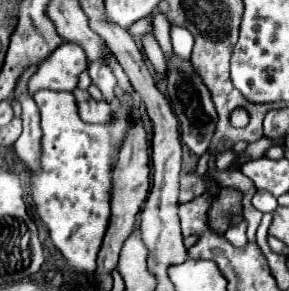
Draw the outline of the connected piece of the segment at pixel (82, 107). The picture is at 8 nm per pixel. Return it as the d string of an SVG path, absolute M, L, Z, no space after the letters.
M75 89L73 91L79 105L79 117L87 123L111 123L115 119L115 113L107 101L93 101L87 91Z

